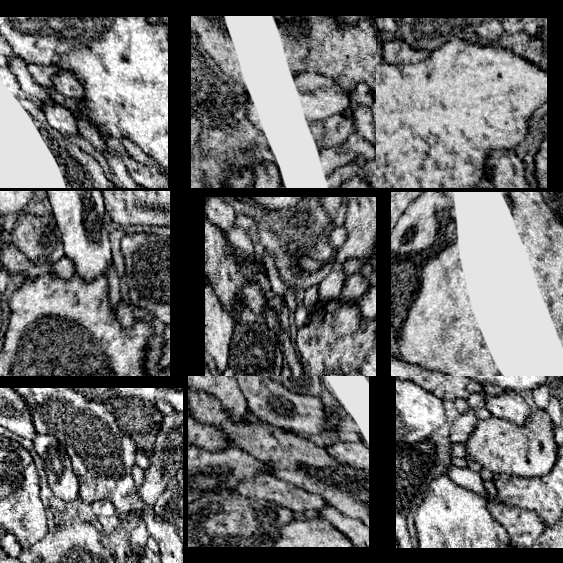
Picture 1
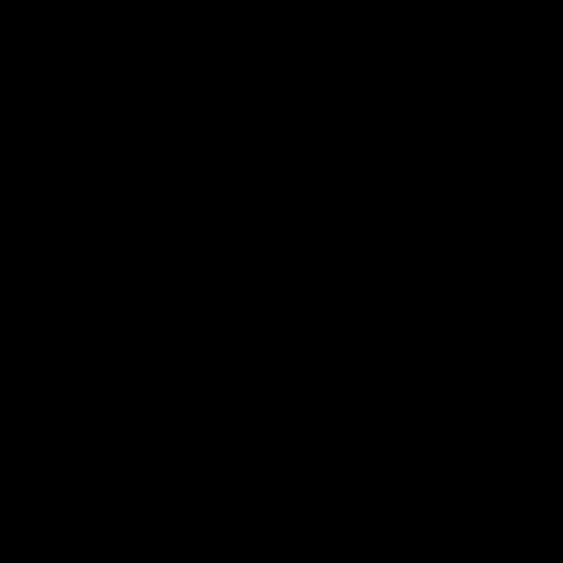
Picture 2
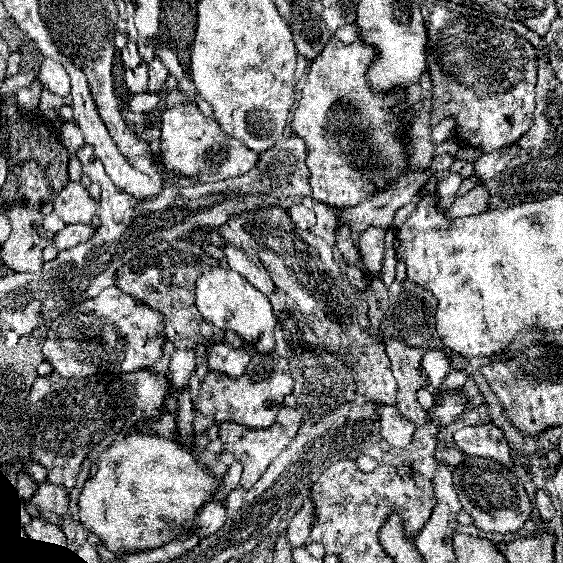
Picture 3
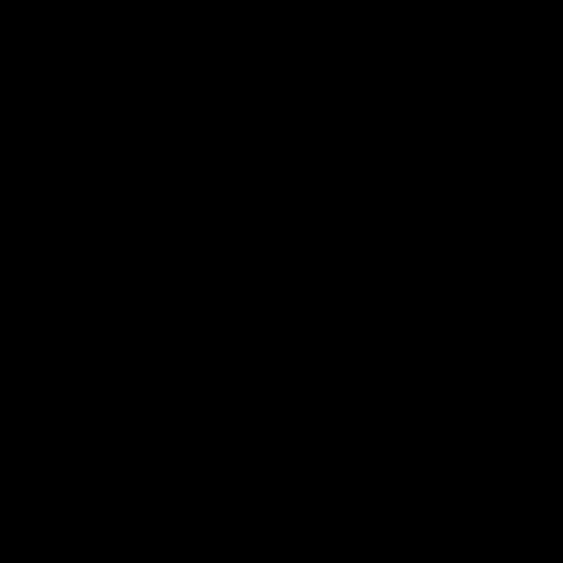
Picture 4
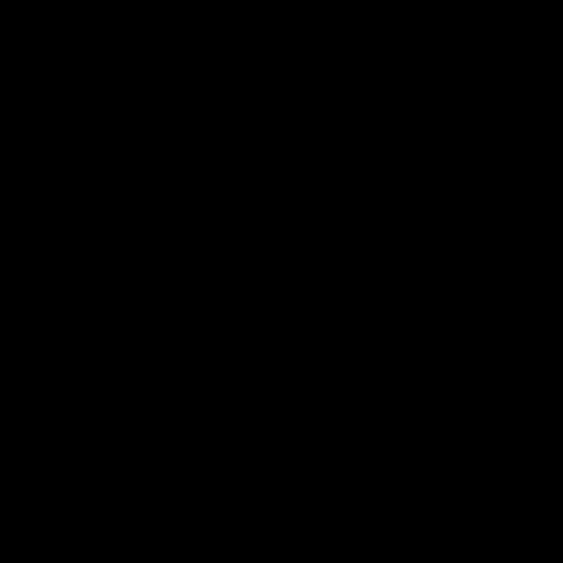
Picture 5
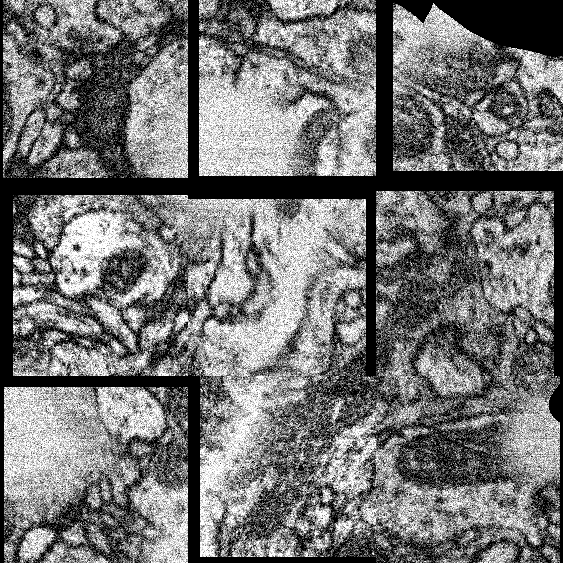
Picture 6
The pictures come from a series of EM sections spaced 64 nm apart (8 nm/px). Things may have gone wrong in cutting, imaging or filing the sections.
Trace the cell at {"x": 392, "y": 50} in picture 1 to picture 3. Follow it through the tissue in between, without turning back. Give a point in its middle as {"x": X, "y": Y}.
{"x": 474, "y": 203}

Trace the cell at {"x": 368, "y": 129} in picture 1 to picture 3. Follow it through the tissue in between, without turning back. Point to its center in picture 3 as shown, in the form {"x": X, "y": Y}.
{"x": 406, "y": 362}

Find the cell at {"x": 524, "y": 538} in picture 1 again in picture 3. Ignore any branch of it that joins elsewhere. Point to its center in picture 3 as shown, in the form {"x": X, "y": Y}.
{"x": 234, "y": 474}

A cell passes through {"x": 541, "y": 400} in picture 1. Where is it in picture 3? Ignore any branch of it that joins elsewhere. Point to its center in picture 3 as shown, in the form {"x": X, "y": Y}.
{"x": 267, "y": 343}

